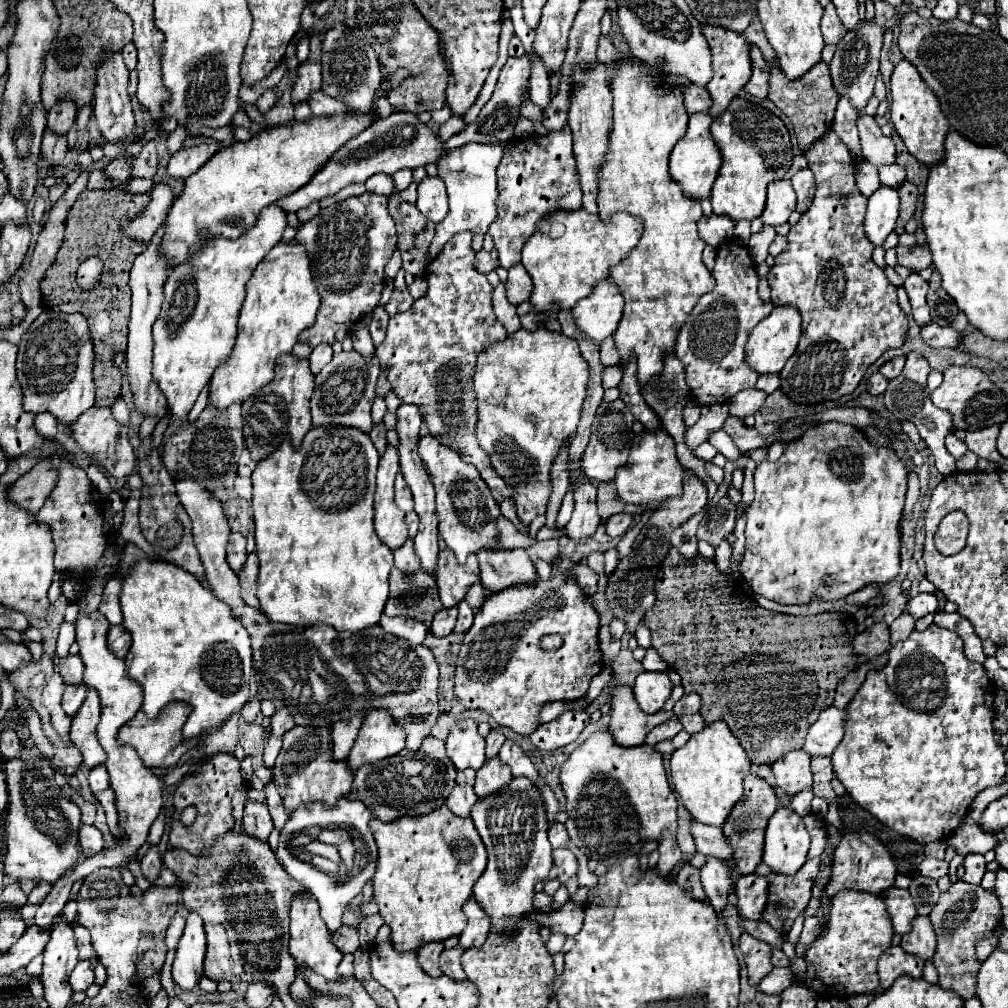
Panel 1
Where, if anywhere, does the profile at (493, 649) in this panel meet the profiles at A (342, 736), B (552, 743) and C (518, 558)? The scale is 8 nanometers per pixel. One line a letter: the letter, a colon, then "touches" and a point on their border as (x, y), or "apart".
A: apart
B: touches (535, 729)
C: touches (514, 585)

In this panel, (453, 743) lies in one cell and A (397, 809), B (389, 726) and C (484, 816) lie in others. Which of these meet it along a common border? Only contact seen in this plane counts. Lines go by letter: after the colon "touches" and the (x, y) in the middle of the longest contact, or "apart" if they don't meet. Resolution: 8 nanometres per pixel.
A: touches (449, 758)
B: apart
C: apart

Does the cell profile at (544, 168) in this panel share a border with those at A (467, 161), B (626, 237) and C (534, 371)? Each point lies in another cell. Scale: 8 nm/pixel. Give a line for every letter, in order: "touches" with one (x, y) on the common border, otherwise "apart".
A: touches (497, 190)
B: touches (539, 222)
C: apart

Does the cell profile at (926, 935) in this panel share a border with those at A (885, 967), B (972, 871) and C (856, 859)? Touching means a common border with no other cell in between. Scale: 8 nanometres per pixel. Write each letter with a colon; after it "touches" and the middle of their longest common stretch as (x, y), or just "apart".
A: touches (911, 954)
B: apart
C: apart

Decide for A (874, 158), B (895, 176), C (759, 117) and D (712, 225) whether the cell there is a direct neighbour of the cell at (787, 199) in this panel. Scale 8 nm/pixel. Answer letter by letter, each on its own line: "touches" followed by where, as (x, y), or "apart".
A: apart
B: apart
C: touches (766, 194)
D: apart

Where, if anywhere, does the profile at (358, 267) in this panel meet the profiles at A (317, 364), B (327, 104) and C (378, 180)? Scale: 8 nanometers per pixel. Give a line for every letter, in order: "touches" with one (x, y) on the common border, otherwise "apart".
A: touches (322, 343)
B: apart
C: touches (378, 194)

